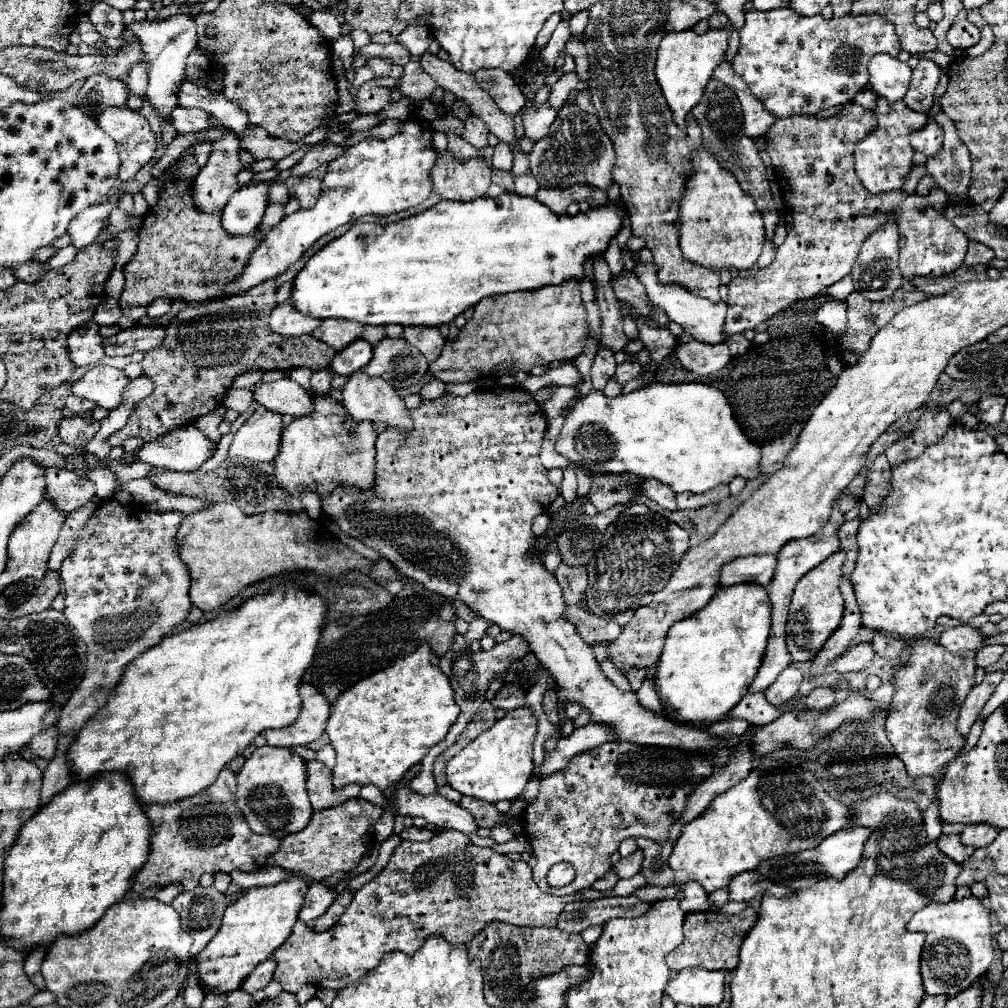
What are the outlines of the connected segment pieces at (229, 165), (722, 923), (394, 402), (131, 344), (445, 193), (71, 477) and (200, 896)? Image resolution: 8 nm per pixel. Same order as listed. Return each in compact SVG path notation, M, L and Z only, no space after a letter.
M225 129L221 133L219 139L211 141L213 145L213 153L207 161L207 165L199 171L199 175L195 177L193 181L193 199L197 203L197 207L203 211L203 213L209 213L209 215L215 215L215 213L221 213L223 207L227 205L227 199L233 195L233 191L237 189L237 181L235 181L235 175L243 169L243 163L239 161L237 153L241 149L239 145L239 139L233 131Z
M753 907L743 909L739 915L727 915L727 913L713 913L713 911L697 911L687 913L683 931L685 939L683 943L673 949L667 955L667 965L671 971L681 971L685 967L703 967L703 969L725 969L731 971L737 967L737 955L743 941L743 935L753 927L757 919L757 913Z
M363 371L349 375L343 387L343 405L355 421L383 421L385 425L411 429L409 409L381 377L369 377Z
M135 325L131 329L121 329L117 335L105 339L107 355L133 355L135 351L147 353L161 347L165 339L165 327L141 327Z
M437 151L429 181L441 199L473 201L487 193L491 185L491 173L493 167L483 157L461 161L451 151Z
M49 467L45 469L47 497L65 513L71 513L95 499L95 485L77 473Z
M195 887L193 891L181 893L171 905L181 915L183 931L193 939L189 953L197 957L219 931L227 897L215 887Z

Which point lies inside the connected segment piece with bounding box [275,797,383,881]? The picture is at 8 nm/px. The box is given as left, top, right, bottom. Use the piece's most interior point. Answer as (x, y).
(334, 840)

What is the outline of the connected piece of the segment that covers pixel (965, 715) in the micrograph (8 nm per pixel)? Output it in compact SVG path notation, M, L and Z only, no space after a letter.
M993 671L993 673L985 673L985 679L979 685L973 685L971 693L967 695L961 707L961 715L957 719L957 729L961 731L961 735L969 733L973 721L979 717L983 705L987 703L987 699L991 697L991 693L995 691L1001 679L1003 679L1003 671Z

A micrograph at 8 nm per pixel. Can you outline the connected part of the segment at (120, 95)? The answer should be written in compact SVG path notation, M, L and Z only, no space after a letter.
M95 75L83 83L77 93L77 107L91 117L97 117L109 105L125 105L127 87L119 79Z

